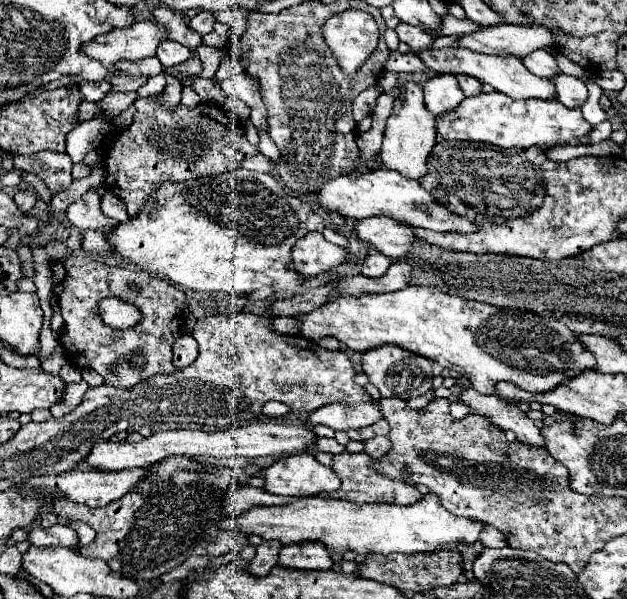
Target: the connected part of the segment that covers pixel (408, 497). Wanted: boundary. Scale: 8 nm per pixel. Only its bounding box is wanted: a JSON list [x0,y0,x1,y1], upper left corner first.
[327,452,423,504]

